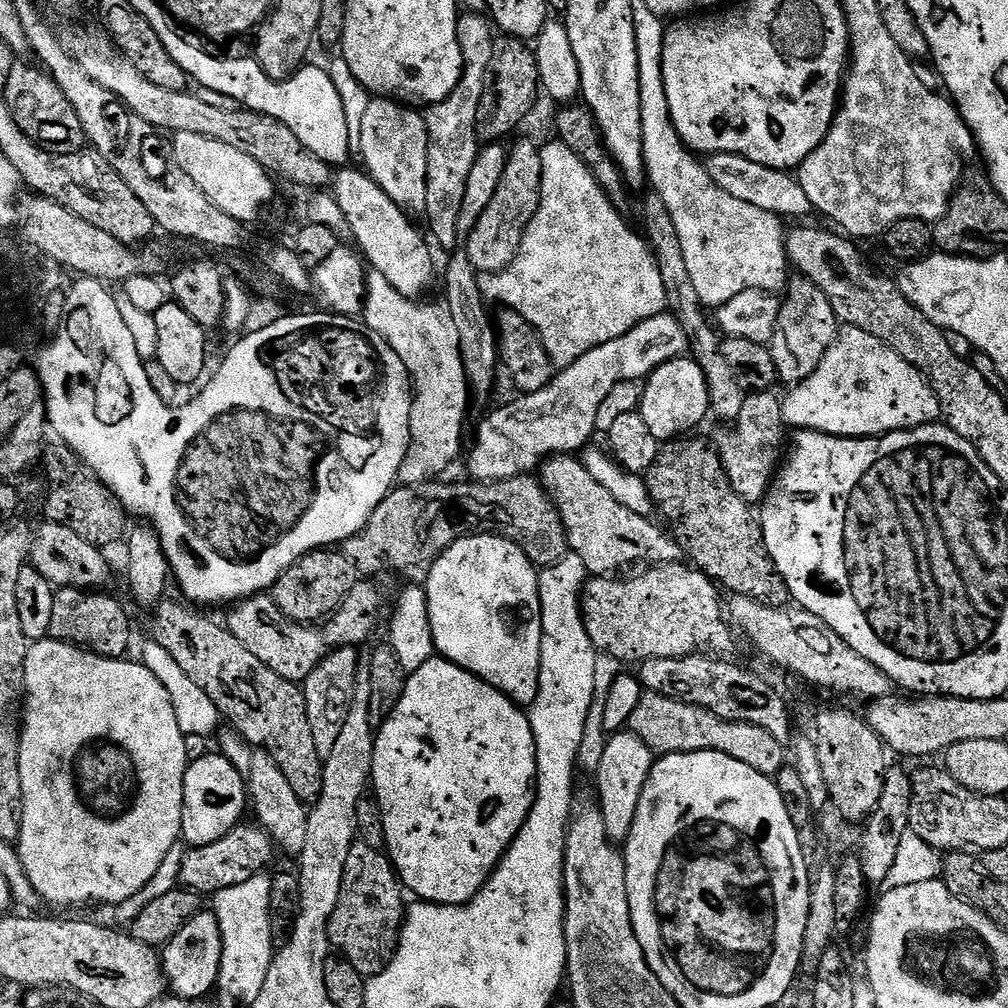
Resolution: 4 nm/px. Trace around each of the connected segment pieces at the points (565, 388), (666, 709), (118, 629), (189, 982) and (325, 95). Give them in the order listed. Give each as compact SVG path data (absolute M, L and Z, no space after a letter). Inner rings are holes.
M667 310L642 321L634 330L626 330L622 338L610 338L610 342L594 346L578 362L559 369L542 390L517 395L517 400L494 409L485 418L468 456L471 479L505 480L532 474L549 456L576 454L587 449L593 443L592 435L598 432L598 409L618 382L647 381L658 366L687 357L689 352L686 330Z
M645 691L643 695L636 700L627 727L635 736L642 738L642 742L646 742L657 757L683 752L717 752L729 760L750 766L750 770L758 770L762 775L773 778L786 767L785 745L780 744L778 738L771 736L767 730L762 730L762 726L723 720L702 706L666 698L662 694Z
M61 588L57 591L54 598L54 614L50 621L50 630L48 631L49 637L54 640L62 640L65 644L75 644L77 648L82 648L86 652L94 652L97 656L111 656L113 658L120 658L125 655L124 652L128 648L128 643L132 640L132 624L128 621L128 612L115 600L112 596L107 596L107 591L104 590L85 590L83 588Z
M201 910L198 915L162 949L164 978L171 995L183 999L202 999L209 995L211 988L217 987L222 962L222 930L218 926L216 913Z
M183 42L169 45L168 48L170 54L184 56L186 63L183 65L189 81L210 90L218 90L218 94L226 94L226 98L234 98L237 106L246 108L249 112L268 115L290 126L298 142L302 142L302 146L306 146L312 155L322 158L322 162L348 162L354 156L354 125L346 118L342 94L338 94L338 86L334 86L334 78L327 67L319 68L308 62L283 82L277 82L257 60L211 56L202 50L188 48L188 44Z

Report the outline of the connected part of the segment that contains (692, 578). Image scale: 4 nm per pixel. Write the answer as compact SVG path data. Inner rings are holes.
M688 562L657 564L645 567L629 580L612 576L597 576L584 585L580 611L584 614L584 629L597 653L612 655L625 665L639 665L645 660L682 658L703 652L721 658L729 655L734 628L726 619L726 608L720 604L721 589L715 580Z

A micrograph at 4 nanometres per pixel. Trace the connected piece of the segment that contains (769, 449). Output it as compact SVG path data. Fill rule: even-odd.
M772 390L748 392L742 402L742 414L738 414L734 426L729 427L732 429L714 440L720 461L734 490L746 503L753 506L759 505L767 496L782 460L780 447L784 444L784 432L786 433L784 406L781 397L776 397L774 393Z

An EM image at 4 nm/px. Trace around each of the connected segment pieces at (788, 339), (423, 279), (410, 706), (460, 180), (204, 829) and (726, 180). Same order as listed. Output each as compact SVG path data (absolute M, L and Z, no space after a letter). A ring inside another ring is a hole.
M793 275L783 293L778 322L770 341L777 377L785 380L788 386L801 384L810 378L810 374L818 370L818 362L822 362L826 350L830 350L836 340L837 331L838 321L834 306L830 306L830 298L826 298L826 294L822 294L822 290L806 277Z
M352 166L341 167L344 169L341 172L339 169L335 173L334 195L338 206L342 206L345 225L349 229L352 227L352 236L356 239L355 247L362 253L363 259L371 271L382 274L382 278L386 278L386 282L390 282L390 286L394 286L394 290L398 290L402 295L415 297L420 294L416 292L431 286L432 275L436 272L435 266L432 265L432 252L428 249L429 241L426 239L425 233L423 231L420 233L412 225L413 217L387 196L372 180L367 171L361 170L359 167L357 167L358 169L348 167Z
M433 658L430 662L426 662L426 666L409 675L398 706L394 706L386 722L379 725L376 732L370 788L374 793L374 799L380 803L382 822L386 826L384 839L386 855L395 866L401 885L411 895L413 892L416 898L430 904L469 904L482 890L484 883L491 878L494 869L500 865L500 860L508 852L518 830L522 830L532 809L532 802L536 795L536 743L532 724L528 720L528 712L521 705L514 703L509 696L502 694L497 688L457 664L452 664L443 658Z
M465 11L457 19L458 46L464 59L464 73L456 89L442 102L427 109L424 121L428 127L428 185L426 186L427 231L431 239L442 247L457 247L456 231L458 214L462 210L462 198L466 194L466 178L470 178L470 166L474 166L478 151L478 121L480 103L486 100L488 67L494 58L494 42L497 33L487 15Z
M222 754L200 756L189 763L184 775L184 805L180 834L189 848L210 846L218 838L226 838L245 819L244 807L250 804L245 773L238 771Z
M729 152L711 153L706 167L718 190L726 190L726 194L739 198L741 202L750 202L750 206L758 206L758 210L766 210L781 218L804 216L813 211L810 198L806 198L806 190L802 190L799 179L791 171L762 166L758 162L750 162L750 158Z

